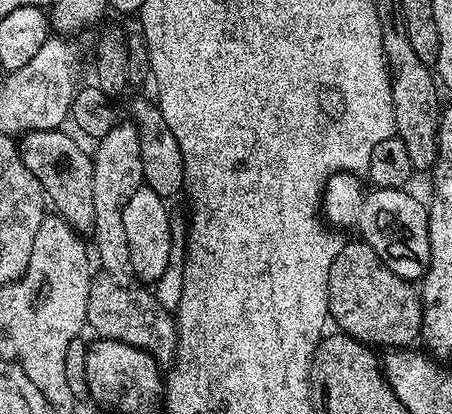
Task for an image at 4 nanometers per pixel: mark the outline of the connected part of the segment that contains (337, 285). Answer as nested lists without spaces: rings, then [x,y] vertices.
[[[364,241],[346,242],[329,274],[329,317],[338,332],[378,349],[409,349],[421,339],[421,297],[410,280],[399,277]]]

